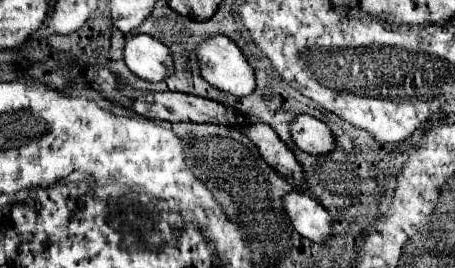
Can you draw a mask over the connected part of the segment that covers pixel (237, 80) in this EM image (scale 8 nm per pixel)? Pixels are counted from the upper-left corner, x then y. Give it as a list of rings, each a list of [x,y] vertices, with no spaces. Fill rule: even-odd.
[[[213,35],[195,47],[201,79],[213,87],[245,97],[255,89],[255,75],[239,47],[225,35]]]

